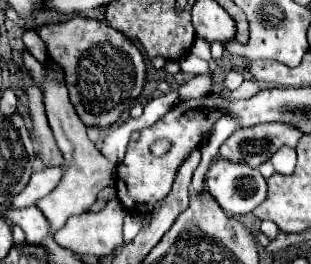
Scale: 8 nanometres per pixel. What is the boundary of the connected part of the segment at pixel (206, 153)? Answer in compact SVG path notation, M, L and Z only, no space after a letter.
M222 115L222 117L214 123L210 135L206 137L206 141L204 141L204 145L202 145L200 165L196 167L196 173L194 173L194 177L192 177L192 189L194 189L194 191L202 191L202 189L204 189L204 173L208 171L210 161L214 159L214 155L218 155L218 149L220 149L220 145L224 143L224 139L226 139L232 131L236 131L238 127L240 127L240 123L238 123L238 119L232 117L232 115Z

